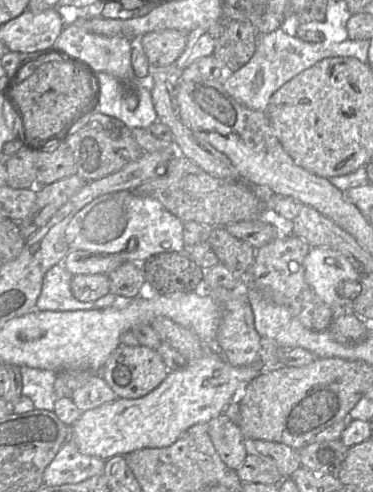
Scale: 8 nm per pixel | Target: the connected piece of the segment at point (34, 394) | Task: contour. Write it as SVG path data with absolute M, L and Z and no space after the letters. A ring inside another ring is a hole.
M28 366L20 367L20 371L23 380L22 396L30 398L35 409L54 412L58 400L54 390L57 372Z

